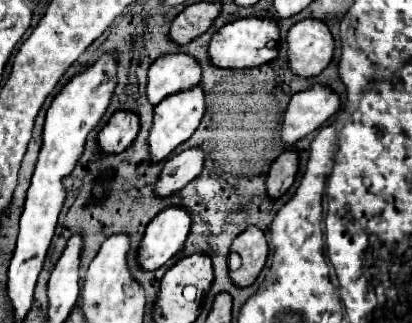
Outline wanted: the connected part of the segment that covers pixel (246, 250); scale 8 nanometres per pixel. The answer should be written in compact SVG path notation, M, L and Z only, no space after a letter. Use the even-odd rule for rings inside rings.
M249 226L245 232L241 232L233 240L231 252L239 254L239 258L241 258L241 266L231 272L233 284L239 288L251 286L257 280L259 272L263 270L267 254L269 254L265 234L257 226Z

